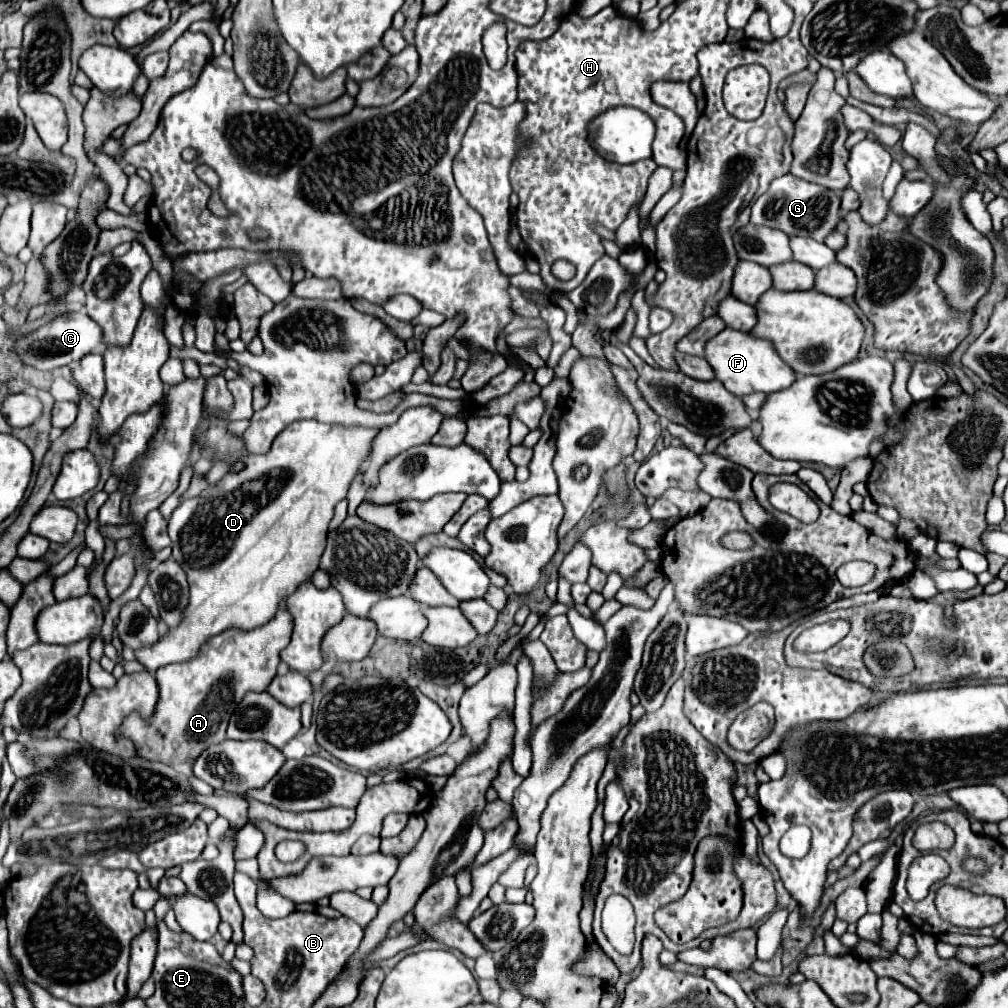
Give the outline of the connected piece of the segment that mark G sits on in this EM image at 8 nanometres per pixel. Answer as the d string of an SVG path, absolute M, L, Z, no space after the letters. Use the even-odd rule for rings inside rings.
M791 174L773 180L769 190L761 194L751 208L751 224L777 228L789 236L807 236L817 242L823 242L825 236L837 226L837 222L839 222L839 196L829 188L805 182ZM771 198L773 198L773 212L771 212Z

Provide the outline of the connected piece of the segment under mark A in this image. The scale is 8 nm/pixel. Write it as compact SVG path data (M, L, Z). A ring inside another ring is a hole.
M281 600L277 614L267 624L253 630L227 628L207 638L195 658L159 668L155 672L159 684L157 716L153 720L141 720L139 716L125 720L125 736L137 744L139 756L181 764L197 758L209 744L225 740L229 716L243 696L247 692L265 692L271 684L279 664L279 652L289 644L291 630L293 616L287 610L287 600Z

